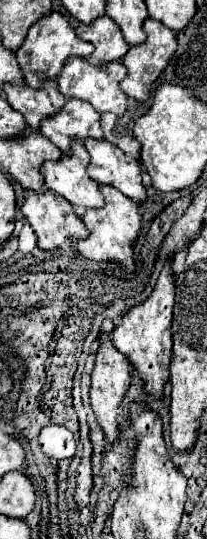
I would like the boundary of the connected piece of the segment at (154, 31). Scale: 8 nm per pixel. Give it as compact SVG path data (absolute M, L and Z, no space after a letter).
M146 18L144 20L144 32L146 32L146 42L142 44L134 44L130 46L130 50L124 54L122 64L126 66L128 74L126 78L120 82L120 88L130 96L136 98L138 102L146 102L150 98L150 84L160 76L160 72L166 68L166 64L170 62L170 56L176 52L176 40L174 40L174 32L170 28L166 28L162 22L154 20L154 18Z

